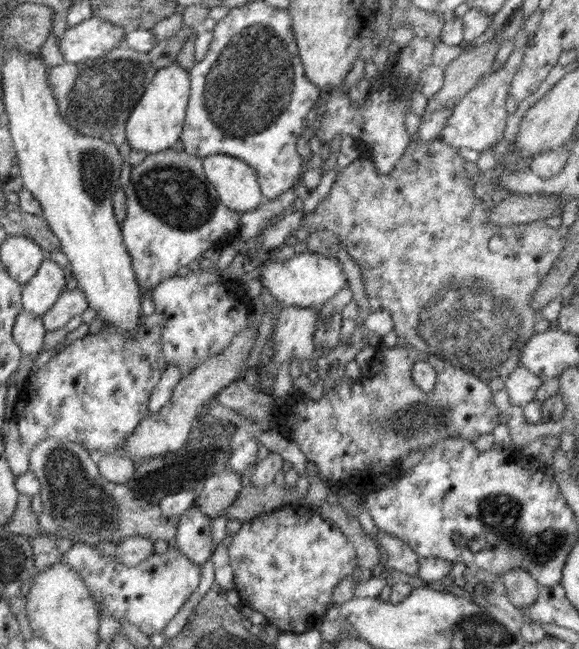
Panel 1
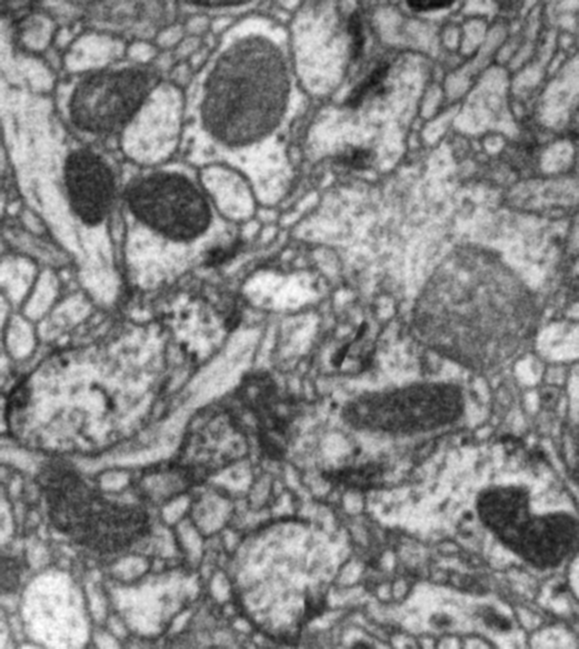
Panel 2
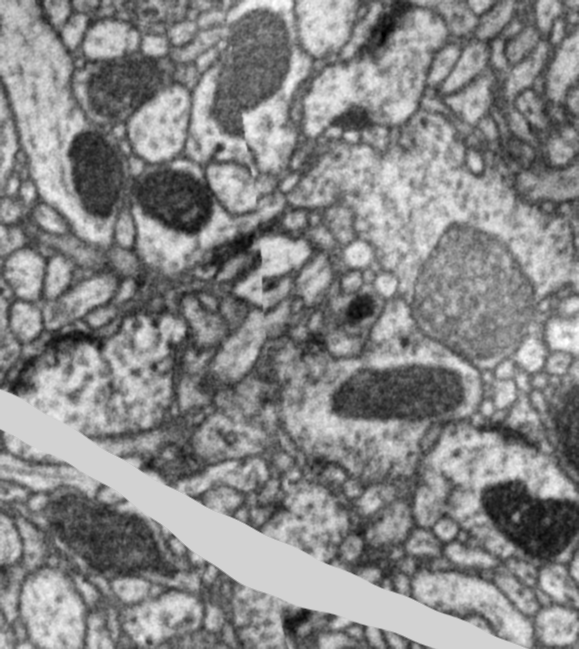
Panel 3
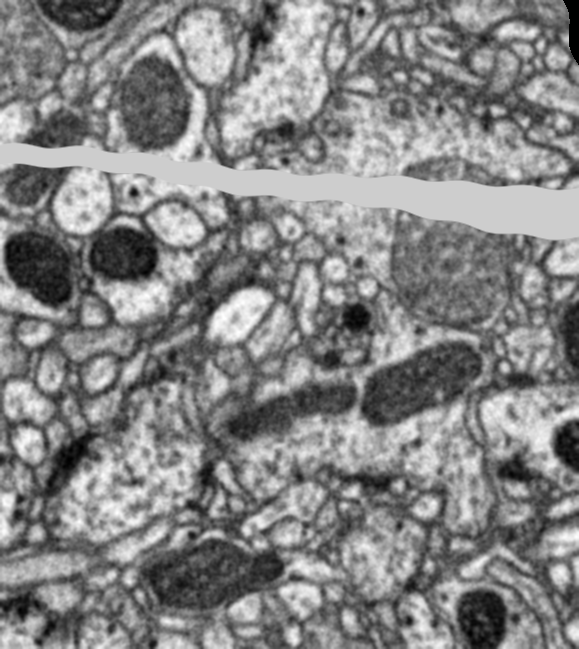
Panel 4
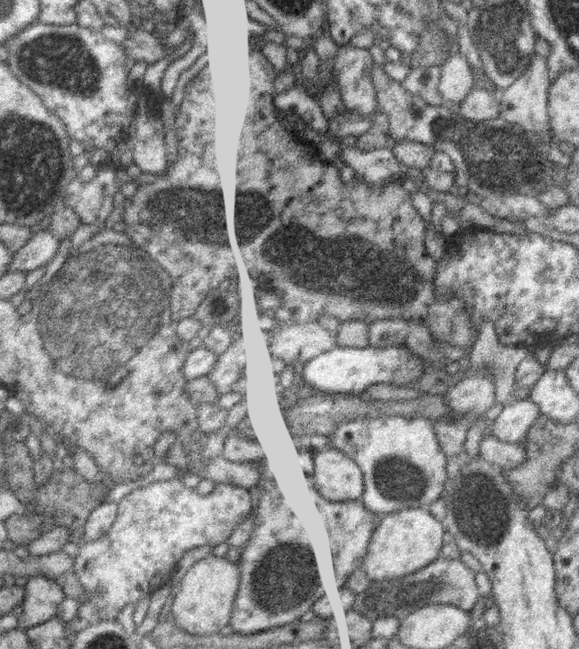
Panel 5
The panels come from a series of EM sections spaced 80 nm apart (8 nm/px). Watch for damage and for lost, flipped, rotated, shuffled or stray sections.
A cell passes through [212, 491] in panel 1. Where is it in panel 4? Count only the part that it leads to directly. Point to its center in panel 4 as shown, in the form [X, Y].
[288, 534]

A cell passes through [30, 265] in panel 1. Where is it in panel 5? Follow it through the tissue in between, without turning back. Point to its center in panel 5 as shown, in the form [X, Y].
[554, 397]

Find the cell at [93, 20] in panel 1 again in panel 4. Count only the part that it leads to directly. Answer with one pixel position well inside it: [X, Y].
[8, 127]

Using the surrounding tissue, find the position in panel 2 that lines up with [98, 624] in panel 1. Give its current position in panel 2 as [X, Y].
[95, 635]

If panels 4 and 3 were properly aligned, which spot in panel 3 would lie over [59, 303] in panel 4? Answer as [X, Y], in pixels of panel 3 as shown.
[96, 211]

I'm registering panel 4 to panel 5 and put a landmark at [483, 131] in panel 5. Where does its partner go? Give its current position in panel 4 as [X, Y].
[234, 587]

